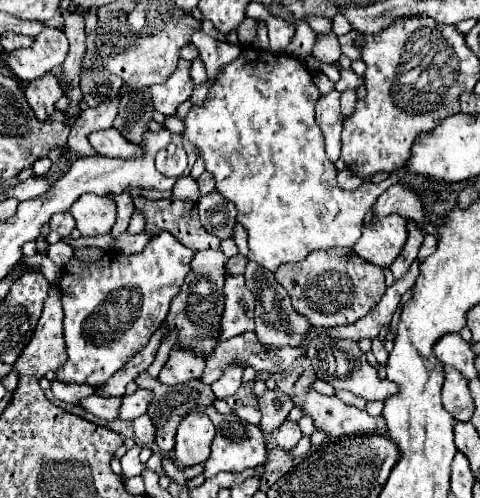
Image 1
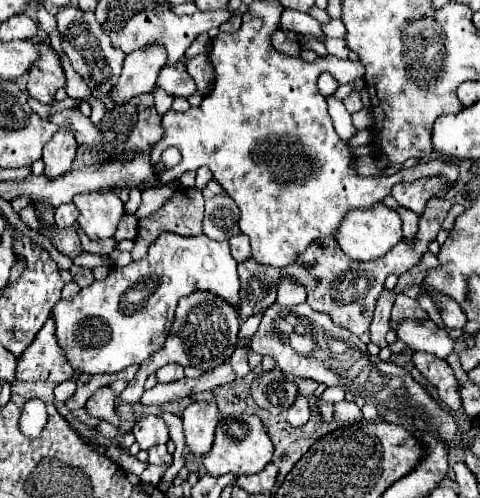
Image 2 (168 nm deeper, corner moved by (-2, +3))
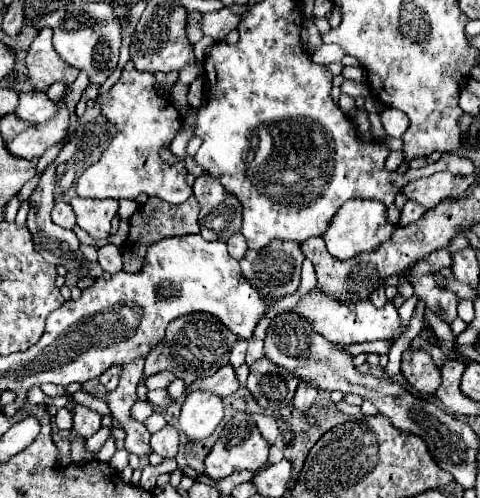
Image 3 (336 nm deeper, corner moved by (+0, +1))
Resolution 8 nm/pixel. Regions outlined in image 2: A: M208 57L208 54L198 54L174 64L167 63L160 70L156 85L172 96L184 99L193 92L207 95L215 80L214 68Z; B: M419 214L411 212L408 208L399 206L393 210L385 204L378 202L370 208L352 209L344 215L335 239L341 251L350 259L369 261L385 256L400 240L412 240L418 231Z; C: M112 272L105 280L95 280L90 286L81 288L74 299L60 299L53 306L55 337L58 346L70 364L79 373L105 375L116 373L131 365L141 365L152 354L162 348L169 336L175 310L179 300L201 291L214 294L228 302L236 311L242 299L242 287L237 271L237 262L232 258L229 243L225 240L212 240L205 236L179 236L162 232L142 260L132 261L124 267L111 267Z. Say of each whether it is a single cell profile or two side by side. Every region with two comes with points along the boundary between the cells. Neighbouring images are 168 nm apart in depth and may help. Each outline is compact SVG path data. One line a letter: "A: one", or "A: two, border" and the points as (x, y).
A: two, border (183, 61), (186, 70), (195, 83), (197, 91)
B: two, border (396, 210), (401, 220), (401, 232), (404, 238)
C: one

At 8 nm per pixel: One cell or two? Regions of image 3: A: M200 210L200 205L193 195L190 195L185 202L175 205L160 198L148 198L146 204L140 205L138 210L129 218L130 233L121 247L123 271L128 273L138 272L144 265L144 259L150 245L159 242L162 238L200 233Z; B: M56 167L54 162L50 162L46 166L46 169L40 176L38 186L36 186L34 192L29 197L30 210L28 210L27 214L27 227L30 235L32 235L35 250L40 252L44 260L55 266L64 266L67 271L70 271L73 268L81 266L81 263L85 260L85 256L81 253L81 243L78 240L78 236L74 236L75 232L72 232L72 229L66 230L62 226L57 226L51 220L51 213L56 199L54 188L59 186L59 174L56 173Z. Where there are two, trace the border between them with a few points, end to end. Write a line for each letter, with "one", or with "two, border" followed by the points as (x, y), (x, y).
A: one
B: one

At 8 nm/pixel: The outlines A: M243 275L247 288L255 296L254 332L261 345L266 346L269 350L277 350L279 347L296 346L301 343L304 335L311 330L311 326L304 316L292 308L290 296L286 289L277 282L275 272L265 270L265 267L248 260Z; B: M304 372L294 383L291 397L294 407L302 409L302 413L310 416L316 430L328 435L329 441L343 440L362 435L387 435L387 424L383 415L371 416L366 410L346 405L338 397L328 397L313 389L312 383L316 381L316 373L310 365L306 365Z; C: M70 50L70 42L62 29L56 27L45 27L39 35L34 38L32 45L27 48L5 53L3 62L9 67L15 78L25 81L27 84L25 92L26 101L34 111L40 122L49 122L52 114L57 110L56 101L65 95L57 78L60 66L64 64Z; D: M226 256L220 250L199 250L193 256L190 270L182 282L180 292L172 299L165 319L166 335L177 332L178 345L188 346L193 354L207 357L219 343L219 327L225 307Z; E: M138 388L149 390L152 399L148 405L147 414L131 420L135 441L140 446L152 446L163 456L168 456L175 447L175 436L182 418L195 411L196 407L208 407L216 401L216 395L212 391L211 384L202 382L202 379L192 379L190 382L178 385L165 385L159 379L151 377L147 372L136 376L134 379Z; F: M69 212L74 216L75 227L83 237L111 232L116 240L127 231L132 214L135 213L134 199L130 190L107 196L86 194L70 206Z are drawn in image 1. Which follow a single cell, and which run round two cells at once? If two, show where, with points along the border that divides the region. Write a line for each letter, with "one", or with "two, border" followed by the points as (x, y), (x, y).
A: one
B: one
C: two, border (57, 73), (44, 73), (27, 84)
D: one
E: two, border (147, 414), (154, 427), (153, 444)
F: two, border (107, 196), (116, 205), (116, 217), (111, 231)

